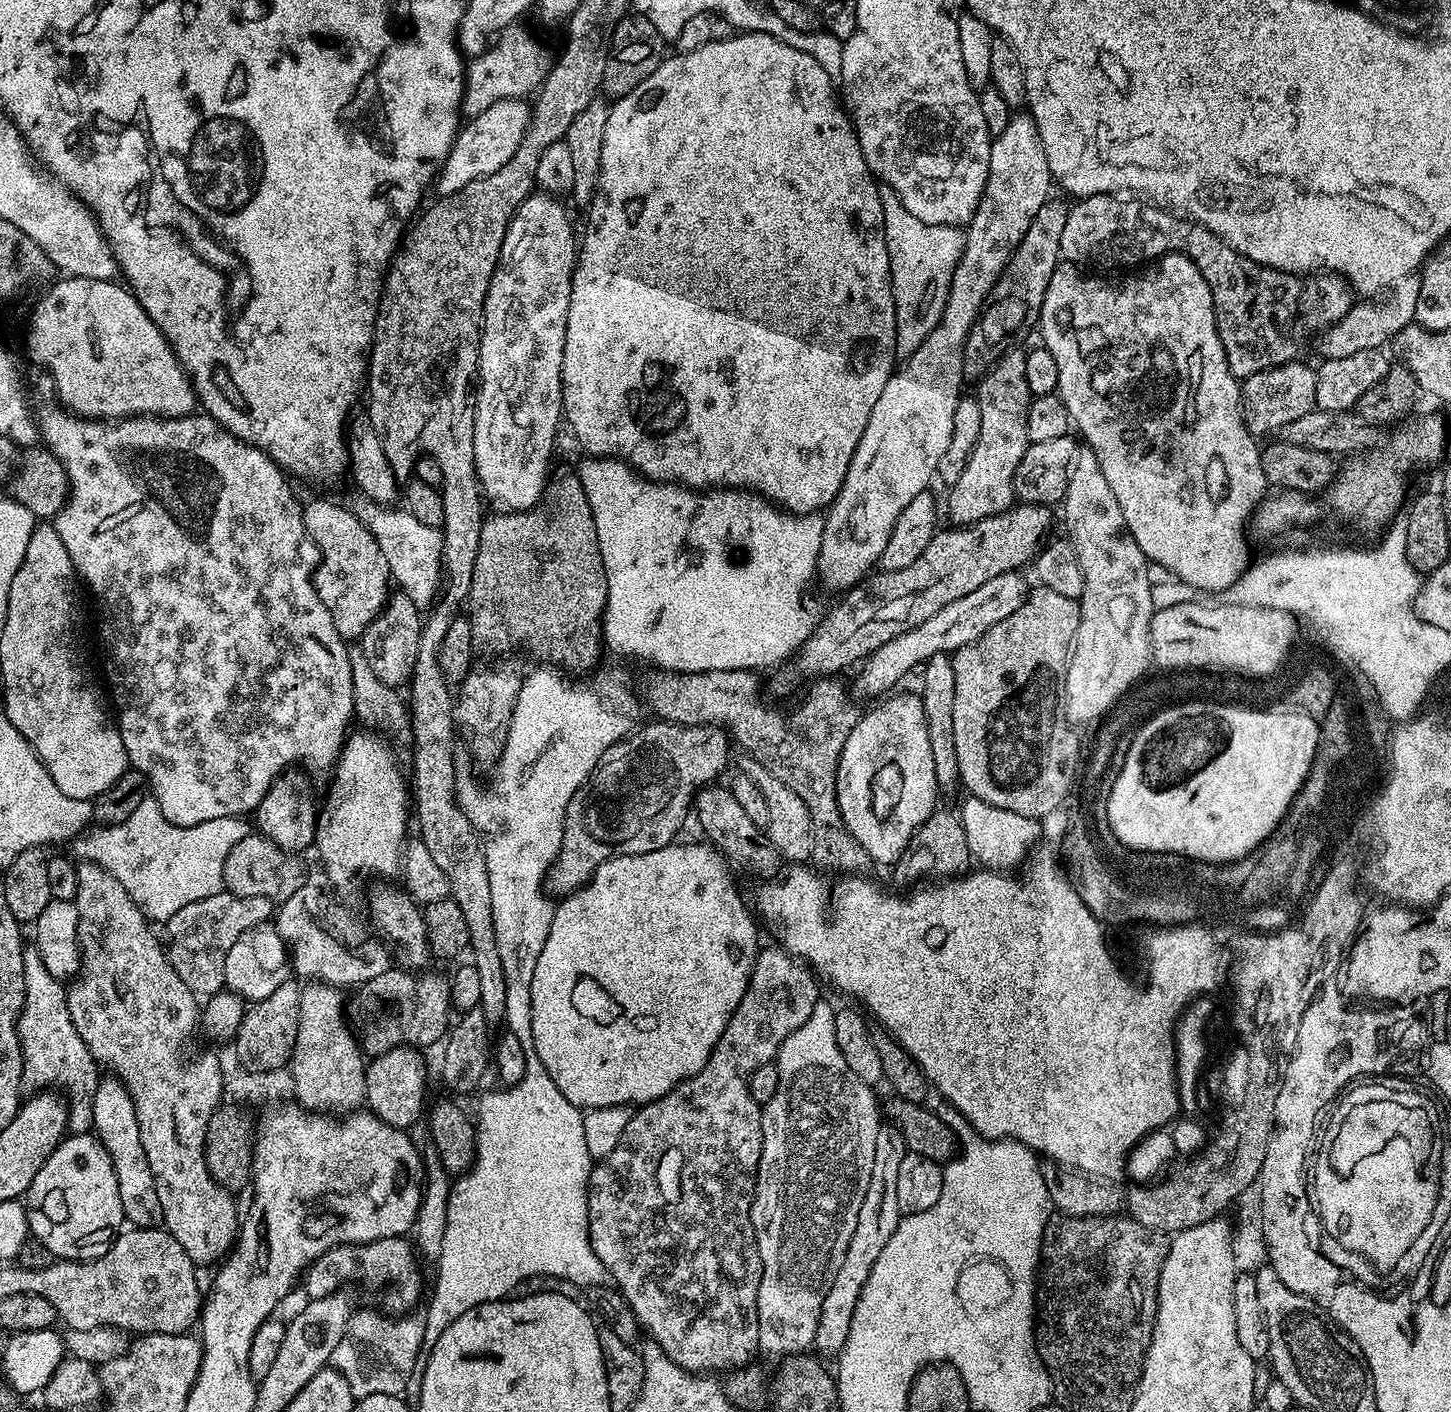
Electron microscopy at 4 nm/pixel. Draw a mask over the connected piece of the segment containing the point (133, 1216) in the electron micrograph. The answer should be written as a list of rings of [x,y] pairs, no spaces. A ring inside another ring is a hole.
[[[111,1074],[105,1075],[92,1096],[92,1108],[94,1135],[106,1150],[106,1154],[110,1154],[112,1169],[118,1178],[118,1194],[122,1198],[125,1221],[137,1228],[157,1227],[162,1221],[162,1206],[158,1202],[158,1190],[154,1190],[154,1174],[150,1174],[150,1162],[146,1162],[146,1150],[142,1150],[142,1134],[138,1134],[138,1118],[134,1114],[134,1102],[124,1083]]]

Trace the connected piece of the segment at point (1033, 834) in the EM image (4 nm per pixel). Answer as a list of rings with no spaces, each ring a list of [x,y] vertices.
[[[969,795],[967,799],[958,807],[958,815],[966,830],[969,857],[988,870],[1008,870],[1011,869],[1008,868],[1011,864],[1023,865],[1026,857],[1033,851],[1032,843],[1040,836],[1041,821],[1014,814],[1014,810],[990,806],[990,802],[982,802],[974,795]]]

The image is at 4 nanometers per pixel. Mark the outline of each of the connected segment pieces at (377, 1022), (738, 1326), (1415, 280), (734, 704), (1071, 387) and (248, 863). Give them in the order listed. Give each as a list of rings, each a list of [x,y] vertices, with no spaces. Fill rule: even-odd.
[[[391,966],[384,974],[370,978],[353,992],[356,993],[350,996],[350,1020],[358,1033],[360,1047],[365,1057],[381,1056],[383,1052],[405,1046],[415,1046],[417,1049],[424,1050],[427,1044],[439,1045],[445,1039],[446,1029],[450,1024],[450,1019],[448,1020],[450,980],[447,975],[435,976],[432,970],[425,971],[423,974],[413,974],[399,966]]]
[[[761,947],[757,951],[756,961],[748,979],[746,994],[742,1002],[738,1002],[726,1030],[722,1030],[722,1038],[718,1038],[702,1070],[698,1070],[698,1074],[694,1074],[689,1080],[684,1080],[676,1088],[671,1088],[662,1098],[643,1105],[633,1115],[626,1130],[622,1130],[622,1138],[618,1138],[618,1146],[614,1146],[614,1150],[610,1150],[610,1154],[593,1167],[588,1179],[588,1237],[594,1254],[598,1254],[602,1266],[612,1276],[612,1284],[635,1314],[636,1323],[669,1359],[688,1373],[716,1374],[714,1372],[724,1371],[727,1373],[729,1370],[751,1365],[752,1355],[757,1355],[760,1346],[758,1286],[762,1278],[762,1262],[756,1249],[756,1235],[752,1225],[752,1191],[756,1189],[756,1167],[762,1154],[762,1122],[760,1121],[762,1108],[754,1102],[754,1098],[750,1098],[748,1083],[754,1070],[758,1070],[758,1066],[763,1064],[773,1063],[782,1042],[786,1042],[786,1038],[794,1034],[794,1030],[798,1030],[798,1026],[802,1026],[806,1018],[810,1018],[810,1010],[814,1010],[818,999],[816,984],[818,985],[818,980],[811,967],[797,962],[792,955],[784,951],[783,947]]]
[[[1413,274],[1396,283],[1383,297],[1384,304],[1376,304],[1380,302],[1353,303],[1352,309],[1341,320],[1319,333],[1321,357],[1324,360],[1333,360],[1347,358],[1350,354],[1358,354],[1358,350],[1383,349],[1400,332],[1403,325],[1415,321],[1415,303],[1418,301],[1419,286],[1420,277]]]
[[[747,668],[677,673],[660,670],[655,674],[657,676],[653,680],[645,682],[642,700],[647,707],[649,704],[660,715],[657,717],[661,721],[673,724],[710,724],[725,729],[727,735],[735,743],[737,740],[748,751],[745,753],[750,754],[751,759],[766,766],[766,770],[770,770],[770,774],[774,774],[778,782],[794,790],[794,794],[798,794],[798,798],[806,802],[806,810],[810,810],[810,834],[814,838],[811,863],[817,869],[825,873],[860,874],[865,871],[864,867],[869,867],[870,861],[866,850],[862,850],[854,834],[846,830],[846,822],[842,822],[842,814],[838,810],[836,798],[836,771],[842,754],[842,746],[846,746],[846,738],[850,730],[854,730],[854,726],[862,715],[862,708],[855,704],[857,701],[853,693],[849,689],[849,693],[844,689],[840,678],[817,679],[813,683],[816,685],[805,694],[804,701],[797,708],[783,712],[780,708],[771,708],[770,705],[764,704],[763,698],[760,697],[760,680],[756,677],[759,675]]]
[[[1169,254],[1161,256],[1151,265],[1149,272],[1140,272],[1132,276],[1120,278],[1098,278],[1096,276],[1086,276],[1080,272],[1081,269],[1076,266],[1069,266],[1067,263],[1061,262],[1056,266],[1056,273],[1050,278],[1050,286],[1046,290],[1046,298],[1042,302],[1042,310],[1040,311],[1040,322],[1038,332],[1044,335],[1042,340],[1043,347],[1050,350],[1050,354],[1054,354],[1054,359],[1058,362],[1058,386],[1056,392],[1061,402],[1066,406],[1068,417],[1072,419],[1075,431],[1080,431],[1084,435],[1083,443],[1091,448],[1092,452],[1098,458],[1098,466],[1102,470],[1102,474],[1106,474],[1106,482],[1110,486],[1110,490],[1114,490],[1114,498],[1118,498],[1118,506],[1122,506],[1122,514],[1124,515],[1124,524],[1128,528],[1128,533],[1134,538],[1134,542],[1138,542],[1138,546],[1142,550],[1142,554],[1153,565],[1161,564],[1165,568],[1165,573],[1171,574],[1175,579],[1181,580],[1189,584],[1191,588],[1196,589],[1197,593],[1204,592],[1220,592],[1227,593],[1230,586],[1234,586],[1234,582],[1238,582],[1238,578],[1248,571],[1250,567],[1250,559],[1248,560],[1248,540],[1244,537],[1244,528],[1249,527],[1250,521],[1257,508],[1260,507],[1261,500],[1265,499],[1266,491],[1269,487],[1267,478],[1262,474],[1260,469],[1260,449],[1257,437],[1248,433],[1248,427],[1244,424],[1243,407],[1242,407],[1242,384],[1237,380],[1234,373],[1228,368],[1228,362],[1224,358],[1224,347],[1220,341],[1220,335],[1216,329],[1216,315],[1213,310],[1213,296],[1210,294],[1210,286],[1206,282],[1206,278],[1202,278],[1202,274],[1198,270],[1198,266],[1194,266],[1194,262],[1190,262],[1190,258],[1186,258],[1183,254]]]
[[[250,834],[242,838],[242,842],[238,842],[230,854],[226,854],[224,888],[236,896],[265,896],[267,900],[282,902],[305,887],[300,859],[299,855],[283,852],[265,836]]]

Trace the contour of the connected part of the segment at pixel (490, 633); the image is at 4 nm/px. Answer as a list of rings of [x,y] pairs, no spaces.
[[[568,468],[555,469],[554,475],[547,481],[546,484],[546,500],[549,500],[549,504],[545,503],[543,506],[537,506],[528,509],[527,512],[500,512],[499,514],[489,515],[485,519],[482,530],[480,531],[480,541],[478,542],[478,554],[476,555],[476,561],[474,562],[474,570],[472,571],[472,581],[470,582],[470,590],[468,591],[468,599],[466,601],[466,617],[472,627],[472,647],[477,653],[480,652],[508,652],[511,648],[525,648],[530,655],[536,659],[536,662],[543,662],[548,666],[555,666],[557,669],[563,670],[568,674],[576,674],[572,672],[588,672],[596,663],[600,660],[600,652],[602,653],[602,617],[604,614],[604,607],[608,601],[608,587],[606,586],[606,574],[604,573],[604,563],[600,557],[600,547],[598,546],[598,530],[594,526],[594,514],[590,510],[590,502],[586,498],[586,490],[582,490],[582,482],[579,475],[575,471],[572,472]]]

